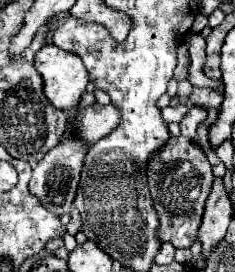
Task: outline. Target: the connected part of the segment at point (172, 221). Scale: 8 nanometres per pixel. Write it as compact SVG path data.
M191 108L181 120L181 134L171 136L163 148L159 148L147 162L147 186L151 192L153 208L159 216L157 238L171 242L175 248L189 248L197 238L197 230L203 218L203 204L211 192L213 172L211 164L197 144L197 126L207 118L203 108Z

